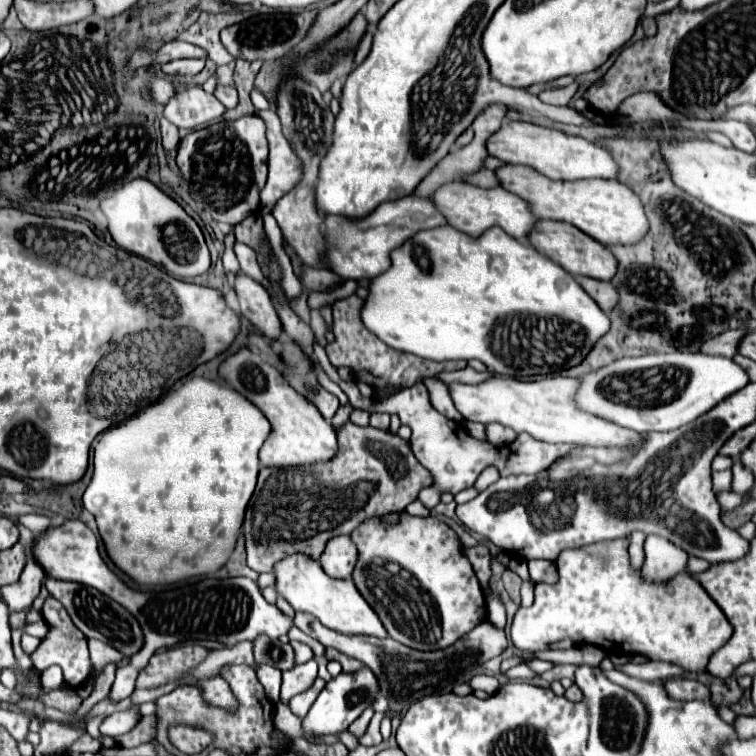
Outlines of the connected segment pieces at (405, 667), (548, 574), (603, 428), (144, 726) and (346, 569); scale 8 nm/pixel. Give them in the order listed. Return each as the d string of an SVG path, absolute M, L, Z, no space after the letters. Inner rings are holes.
M296 612L294 614L294 624L308 636L316 638L318 642L322 642L324 646L332 646L336 650L340 650L342 654L348 654L360 662L364 662L378 678L378 684L380 684L380 692L388 698L388 710L386 712L380 712L380 714L374 714L366 734L360 738L360 744L362 746L376 746L382 742L382 736L378 734L380 730L380 722L382 718L392 718L394 714L398 712L404 712L408 706L402 706L402 704L410 704L410 702L416 702L420 698L426 698L426 696L432 696L432 694L438 694L440 690L444 690L446 686L454 684L456 682L456 676L466 674L470 670L474 670L474 666L478 664L484 664L486 660L494 658L494 656L500 656L500 652L506 650L508 646L508 640L506 640L506 634L502 628L496 628L492 622L482 622L474 632L478 634L478 640L476 644L468 644L468 636L460 638L456 644L444 648L444 650L434 650L434 652L420 652L420 650L412 650L392 638L370 638L370 636L350 636L350 634L338 634L336 630L330 630L326 626L322 626L318 622L318 618L314 618L312 614L306 614L306 612Z
M530 560L528 562L530 568L530 578L536 584L554 584L558 580L558 572L556 572L556 564L554 562L546 562L546 560Z
M562 370L550 372L534 381L522 381L511 376L492 376L480 384L448 384L448 394L456 406L456 410L464 416L464 420L492 424L498 422L516 432L526 432L542 442L566 442L566 444L584 444L584 446L638 446L642 442L642 434L620 428L602 418L594 418L576 408L572 402L572 394L580 385L579 376L566 376Z
M144 716L132 732L128 732L126 736L118 736L114 740L124 748L134 748L144 742L152 742L156 738L156 724L158 724L158 716Z
M338 536L326 544L320 564L324 572L332 578L350 578L356 558L358 558L358 550L350 540L350 536Z

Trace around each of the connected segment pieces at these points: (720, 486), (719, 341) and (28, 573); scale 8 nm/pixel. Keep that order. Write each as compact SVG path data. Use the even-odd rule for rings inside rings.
M726 469L722 472L712 472L712 482L714 482L714 492L720 492L720 490L730 490L732 484L732 470Z
M728 330L724 334L718 334L718 338L710 338L710 342L704 342L700 346L702 354L718 354L724 358L732 358L736 354L738 342L742 340L742 336L746 334L746 330Z
M28 556L28 564L26 564L20 580L16 584L4 586L4 602L6 602L8 610L10 612L28 610L32 606L34 598L38 596L44 578L46 578L46 574L42 572L42 568L34 564L32 556Z

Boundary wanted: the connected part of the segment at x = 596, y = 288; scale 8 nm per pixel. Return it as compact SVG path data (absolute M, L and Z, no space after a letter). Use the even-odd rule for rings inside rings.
M574 276L574 280L584 288L584 292L594 298L594 302L608 314L618 304L618 292L612 288L610 282L586 278L586 276Z

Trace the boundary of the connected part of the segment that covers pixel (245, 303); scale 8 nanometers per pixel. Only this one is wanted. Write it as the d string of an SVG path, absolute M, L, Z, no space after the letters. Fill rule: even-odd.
M244 272L234 280L234 288L240 300L240 310L252 326L262 332L262 336L278 340L282 334L282 324L268 292Z

